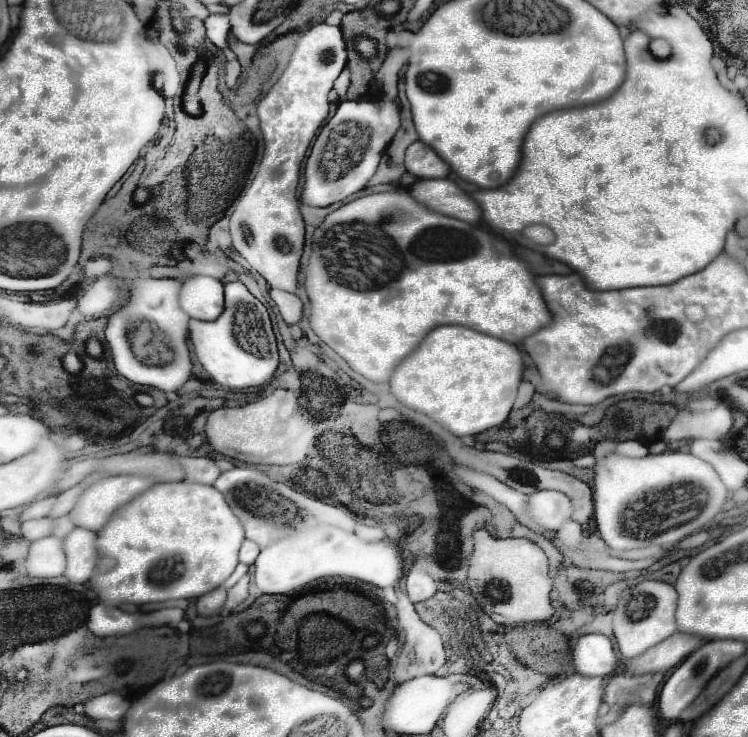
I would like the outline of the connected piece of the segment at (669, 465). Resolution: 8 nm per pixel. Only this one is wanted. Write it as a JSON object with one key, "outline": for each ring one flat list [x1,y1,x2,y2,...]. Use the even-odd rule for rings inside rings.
{"outline":[[665,451,661,455,645,457,623,457,609,453,595,463,593,471,597,529,601,533,601,539,611,549,677,545,683,537,707,525,721,511,727,497,727,491,723,483,719,483,713,467,699,457,683,451]]}

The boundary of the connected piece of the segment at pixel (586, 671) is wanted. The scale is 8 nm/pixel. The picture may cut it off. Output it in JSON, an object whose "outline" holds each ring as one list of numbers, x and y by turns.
{"outline":[[583,635,573,645,573,665,579,675,611,675,617,667,617,655,605,635]]}

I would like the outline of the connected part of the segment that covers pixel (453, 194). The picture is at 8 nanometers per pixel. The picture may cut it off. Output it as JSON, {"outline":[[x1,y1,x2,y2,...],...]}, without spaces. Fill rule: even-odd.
{"outline":[[419,179,409,187,409,193,415,201,441,215,455,217,465,223,481,221,479,205,451,179]]}

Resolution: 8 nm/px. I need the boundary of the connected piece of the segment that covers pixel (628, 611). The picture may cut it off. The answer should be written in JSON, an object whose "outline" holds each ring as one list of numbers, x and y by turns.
{"outline":[[647,579,625,589,613,615,613,633,621,655,625,659,637,657,639,653,651,649,651,645,657,645,659,641,671,637,671,633,677,631,675,607,677,607,677,593,675,587,669,583]]}

